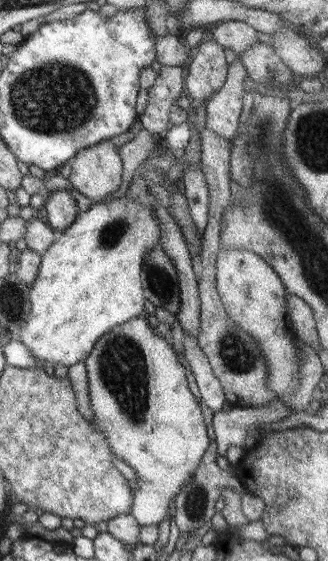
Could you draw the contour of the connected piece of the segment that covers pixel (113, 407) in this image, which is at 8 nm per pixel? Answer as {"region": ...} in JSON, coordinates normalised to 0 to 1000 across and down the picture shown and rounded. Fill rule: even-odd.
{"region":[[[442,561],[390,569],[320,595],[256,640],[268,672],[271,722],[280,725],[284,750],[271,754],[314,774],[354,820],[393,829],[418,847],[418,870],[402,872],[402,918],[427,938],[485,932],[509,922],[515,893],[546,870],[582,850],[613,813],[643,788],[628,734],[595,715],[570,679],[564,660],[540,643],[540,635],[451,576]]]}

